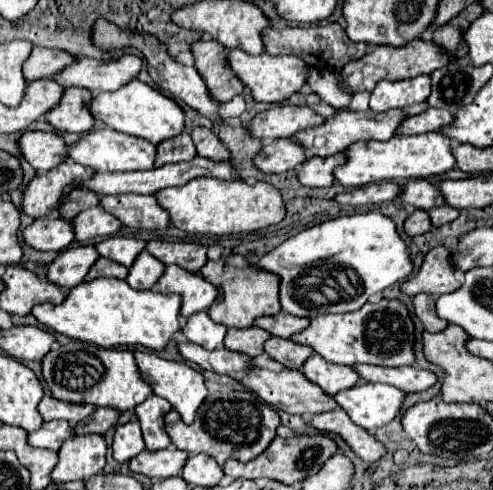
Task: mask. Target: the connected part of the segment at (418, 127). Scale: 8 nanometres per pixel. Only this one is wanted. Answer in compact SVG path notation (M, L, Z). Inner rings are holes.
M427 109L419 115L413 115L413 117L407 117L405 121L401 121L395 135L421 135L421 133L429 133L429 131L439 131L443 125L449 125L449 121L453 121L453 115L449 111Z

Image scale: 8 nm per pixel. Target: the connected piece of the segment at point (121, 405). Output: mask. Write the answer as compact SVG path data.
M69 341L67 345L53 343L51 351L43 357L41 365L43 379L49 385L53 397L69 403L111 407L123 413L135 409L151 395L149 385L139 375L133 353L127 349L101 349L97 345L85 345L81 341Z

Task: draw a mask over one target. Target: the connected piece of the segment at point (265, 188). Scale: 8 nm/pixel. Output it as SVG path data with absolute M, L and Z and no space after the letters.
M197 177L193 181L187 181L187 185L157 191L155 199L165 211L169 211L171 227L201 235L253 233L269 225L275 225L285 217L285 203L281 199L281 193L273 185L263 181L251 187L245 181L221 181L215 177Z

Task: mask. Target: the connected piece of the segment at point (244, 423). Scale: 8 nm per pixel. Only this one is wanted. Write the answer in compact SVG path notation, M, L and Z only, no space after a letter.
M229 389L221 393L209 393L209 397L197 409L195 421L191 425L185 425L177 415L177 411L169 411L165 415L167 435L171 437L171 443L177 449L189 453L207 453L219 465L223 465L227 459L237 459L243 463L255 459L273 441L277 425L279 425L279 415L275 413L275 409L263 403L255 393L229 391Z

